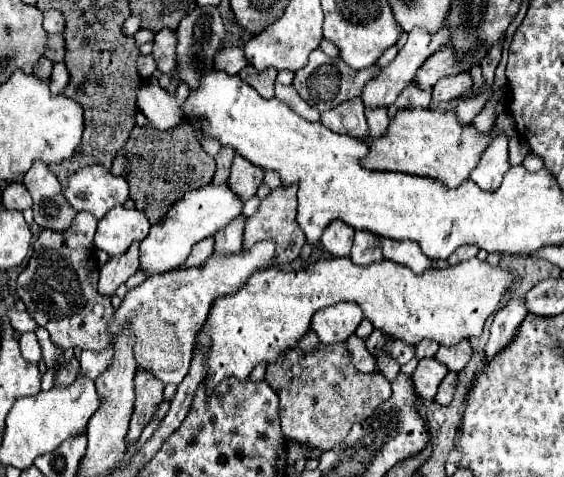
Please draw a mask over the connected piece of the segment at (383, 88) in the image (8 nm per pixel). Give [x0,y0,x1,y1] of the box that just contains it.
[361,27,449,109]

